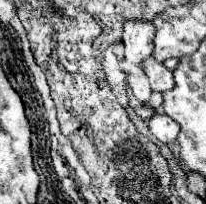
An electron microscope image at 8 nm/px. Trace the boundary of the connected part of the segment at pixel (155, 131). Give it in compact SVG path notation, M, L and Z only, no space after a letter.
M155 114L151 120L147 120L149 130L153 134L153 138L161 144L173 144L177 140L179 134L179 124L175 120L171 120L165 114Z

